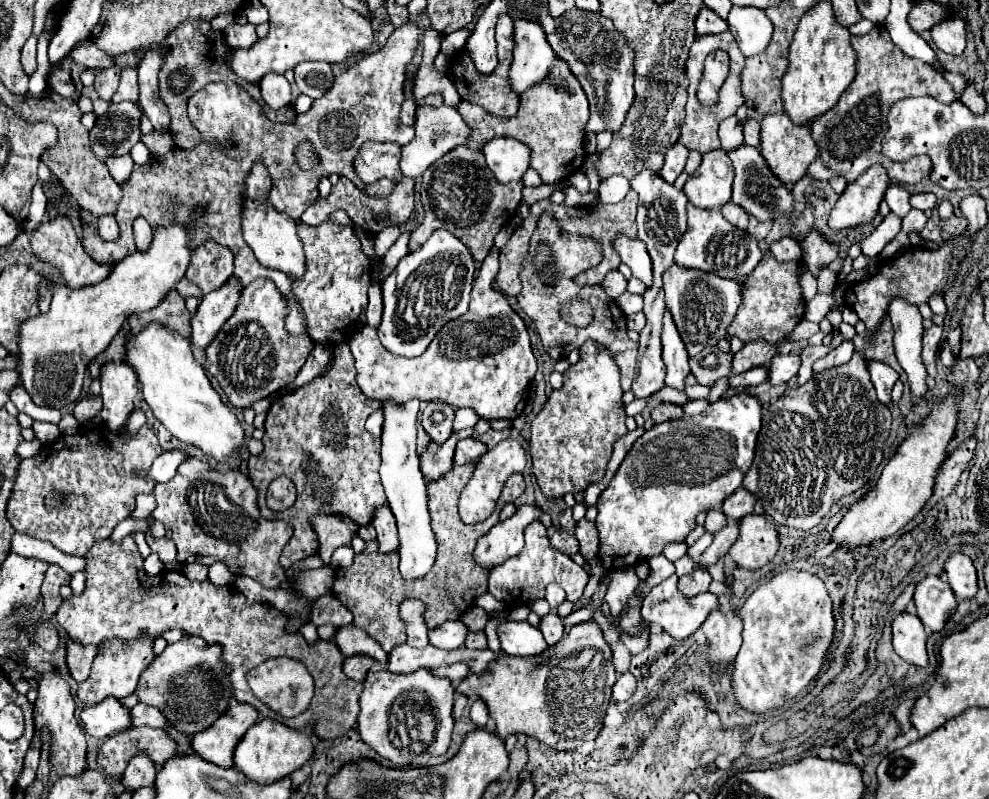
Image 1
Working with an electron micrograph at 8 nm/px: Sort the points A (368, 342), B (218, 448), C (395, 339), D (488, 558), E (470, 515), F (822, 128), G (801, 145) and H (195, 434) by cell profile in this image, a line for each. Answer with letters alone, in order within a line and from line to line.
A
B H
C
D
E
F
G

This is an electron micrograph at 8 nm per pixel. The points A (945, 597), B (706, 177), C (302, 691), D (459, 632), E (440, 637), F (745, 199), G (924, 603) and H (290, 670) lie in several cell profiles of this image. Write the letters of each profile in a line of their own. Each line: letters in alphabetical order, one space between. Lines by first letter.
A G
B
C H
D E
F

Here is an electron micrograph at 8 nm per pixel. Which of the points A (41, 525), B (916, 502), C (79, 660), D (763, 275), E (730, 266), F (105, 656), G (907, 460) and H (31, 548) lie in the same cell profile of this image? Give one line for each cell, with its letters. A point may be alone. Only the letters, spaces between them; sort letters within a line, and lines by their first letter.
A
B G
C
D
E
F
H

